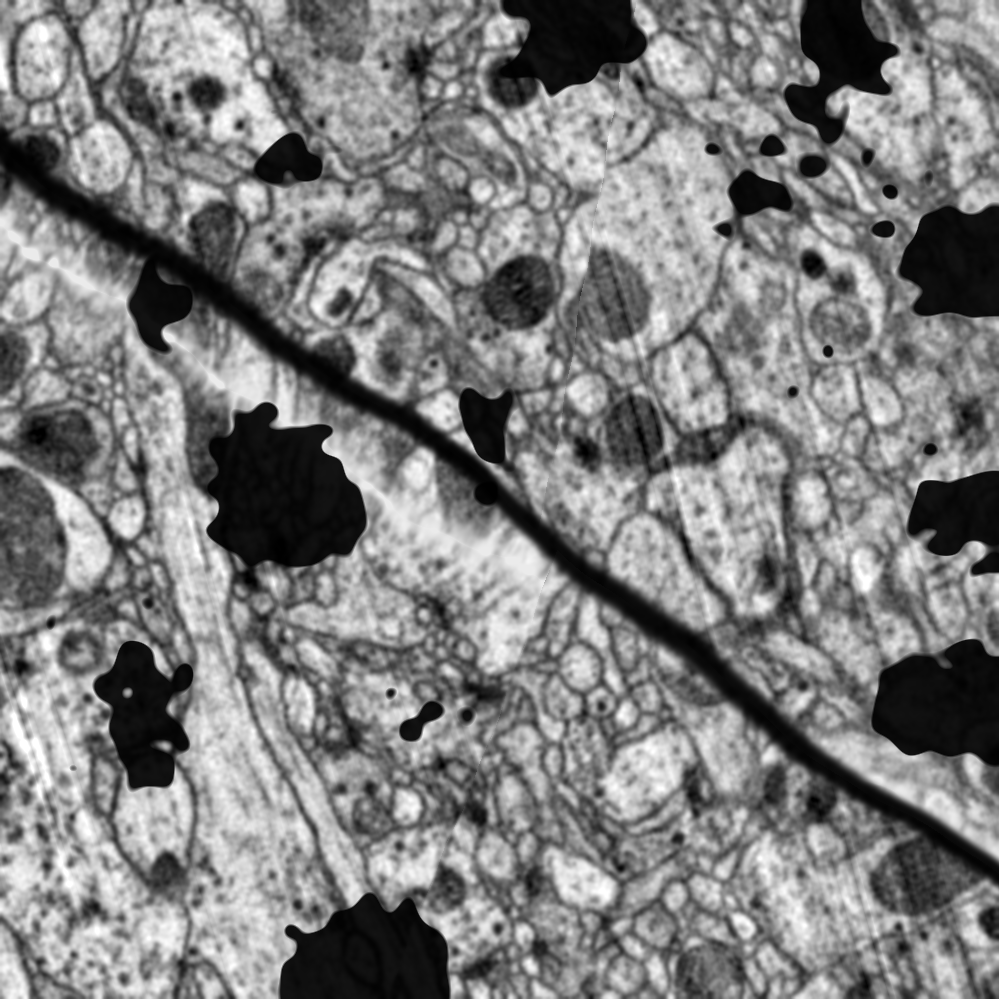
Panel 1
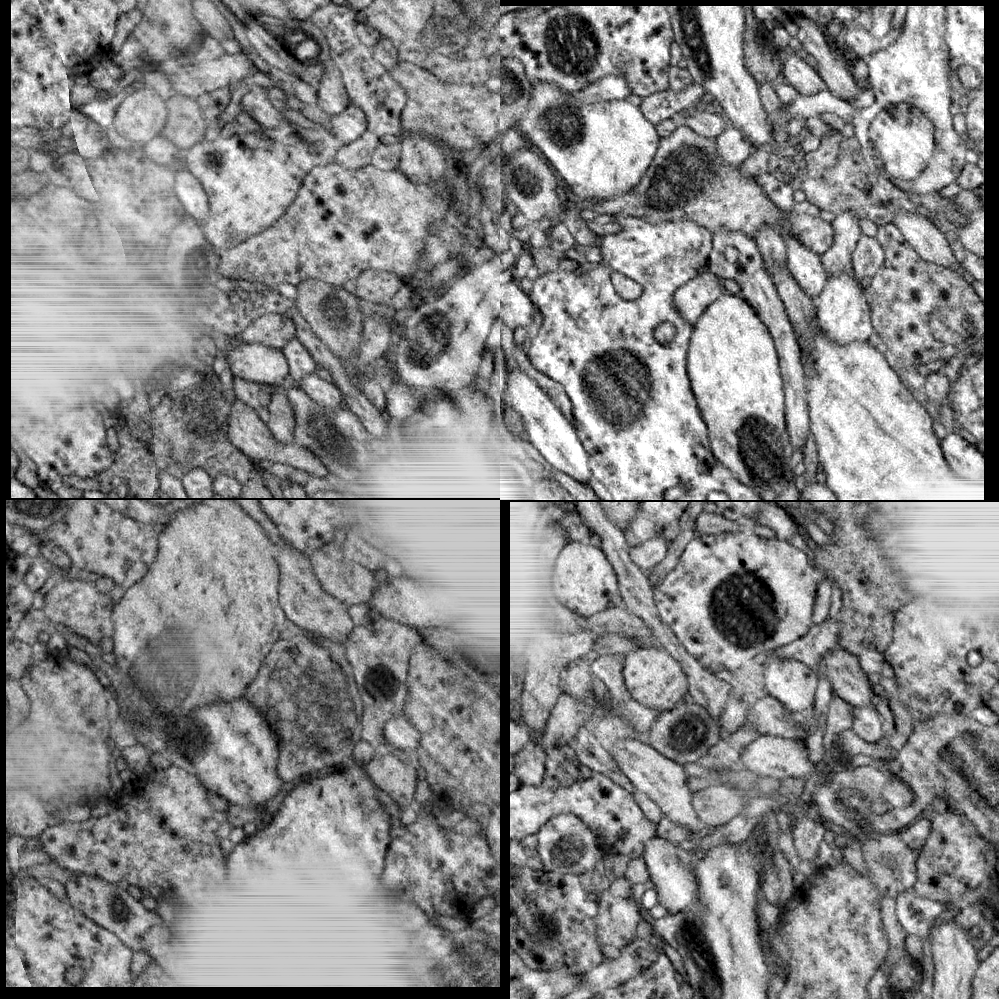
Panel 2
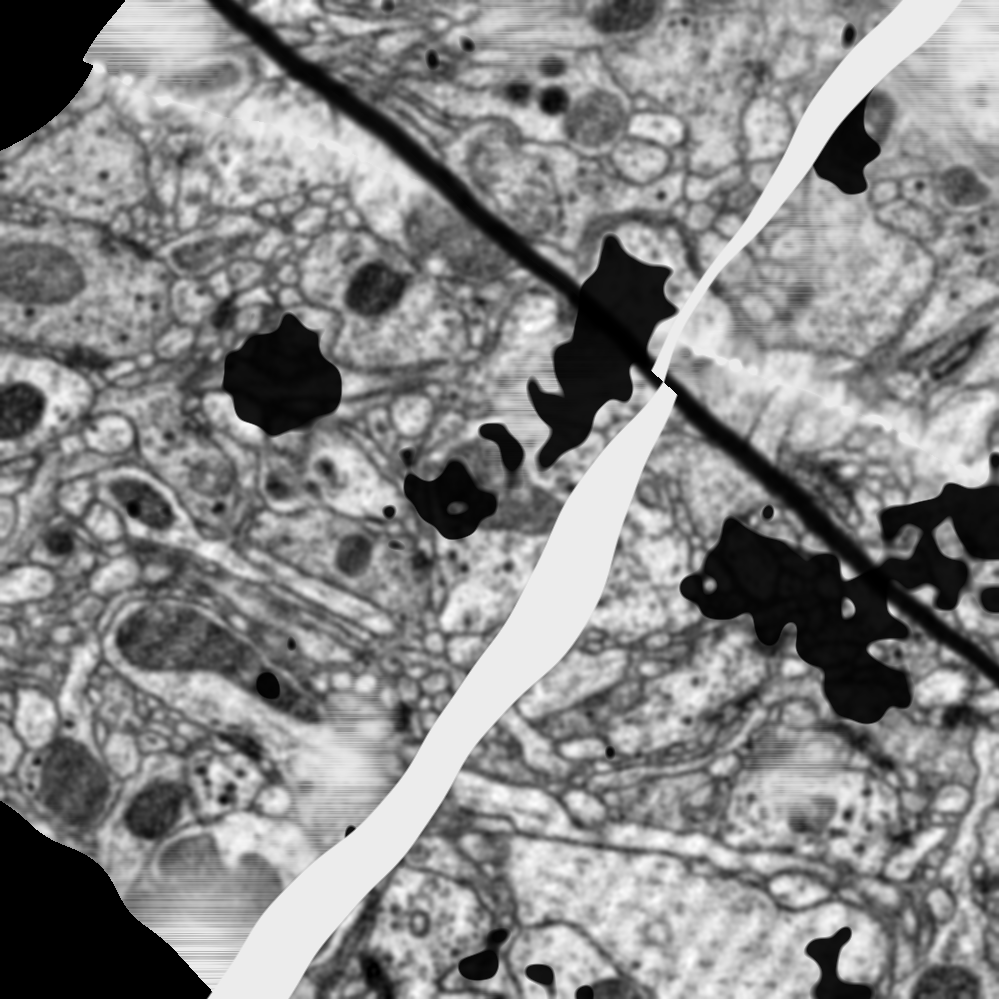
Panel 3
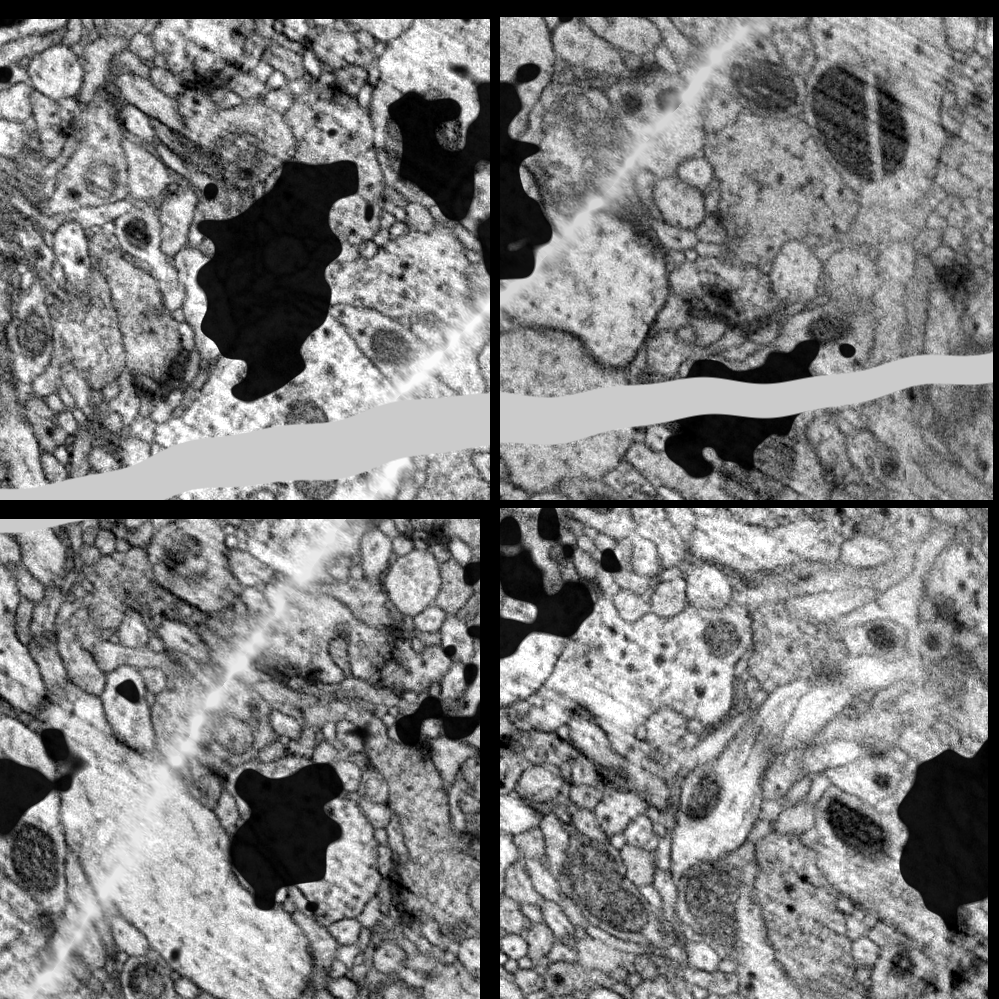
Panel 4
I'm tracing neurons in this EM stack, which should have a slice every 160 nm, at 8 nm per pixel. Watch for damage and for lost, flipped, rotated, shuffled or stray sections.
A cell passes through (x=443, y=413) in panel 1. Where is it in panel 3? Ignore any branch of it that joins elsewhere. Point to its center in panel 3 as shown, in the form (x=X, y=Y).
(x=412, y=413)

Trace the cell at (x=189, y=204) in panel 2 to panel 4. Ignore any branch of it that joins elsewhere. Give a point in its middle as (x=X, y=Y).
(x=456, y=639)

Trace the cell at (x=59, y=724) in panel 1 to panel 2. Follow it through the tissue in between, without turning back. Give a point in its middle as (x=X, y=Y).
(x=634, y=406)

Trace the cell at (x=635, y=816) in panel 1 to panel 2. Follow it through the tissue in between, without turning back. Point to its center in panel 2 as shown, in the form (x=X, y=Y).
(x=250, y=179)

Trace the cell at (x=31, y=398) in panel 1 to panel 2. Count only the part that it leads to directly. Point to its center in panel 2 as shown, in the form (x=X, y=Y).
(x=619, y=917)

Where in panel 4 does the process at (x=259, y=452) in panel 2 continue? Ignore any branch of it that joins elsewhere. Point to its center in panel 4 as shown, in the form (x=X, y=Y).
(x=518, y=886)

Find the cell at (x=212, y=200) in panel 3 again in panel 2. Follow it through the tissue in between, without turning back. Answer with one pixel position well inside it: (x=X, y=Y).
(x=100, y=541)

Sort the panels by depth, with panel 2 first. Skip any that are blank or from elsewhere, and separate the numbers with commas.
2, 4, 3, 1

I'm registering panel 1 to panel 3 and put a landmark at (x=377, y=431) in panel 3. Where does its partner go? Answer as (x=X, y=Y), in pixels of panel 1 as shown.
(x=419, y=396)

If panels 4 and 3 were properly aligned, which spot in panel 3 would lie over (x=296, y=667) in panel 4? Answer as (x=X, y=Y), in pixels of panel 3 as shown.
(x=716, y=712)

